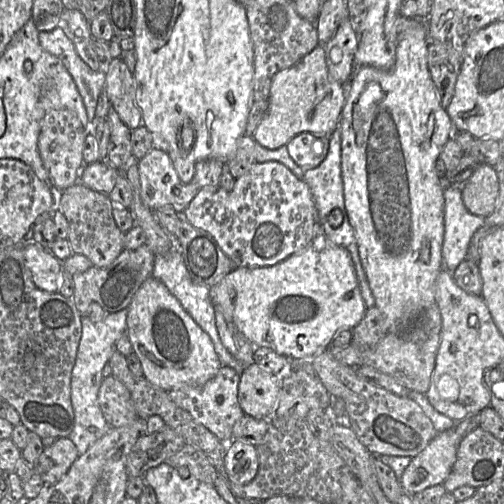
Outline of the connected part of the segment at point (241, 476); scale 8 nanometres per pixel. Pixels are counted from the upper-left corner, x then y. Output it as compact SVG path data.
M239 440L227 443L224 465L230 482L238 485L250 483L259 468L256 446Z

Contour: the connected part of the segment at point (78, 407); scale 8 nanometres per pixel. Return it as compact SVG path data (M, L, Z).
M128 309L118 312L109 313L99 322L92 321L89 316L82 317L82 335L75 364L71 377L71 403L74 410L75 425L69 435L69 439L75 444L80 455L84 454L98 439L102 438L111 428L106 421L98 403L98 393L103 380L102 370L106 363L109 362L114 350L116 350L117 341L124 335L127 335L127 314Z

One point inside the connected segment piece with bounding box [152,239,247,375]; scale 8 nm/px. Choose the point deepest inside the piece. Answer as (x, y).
(170, 268)

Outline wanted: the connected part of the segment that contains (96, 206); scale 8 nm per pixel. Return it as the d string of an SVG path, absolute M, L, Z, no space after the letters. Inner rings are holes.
M80 181L57 193L56 207L65 216L68 225L68 242L72 252L87 257L93 266L105 268L124 250L124 233L113 217L113 201L108 195L92 190Z

